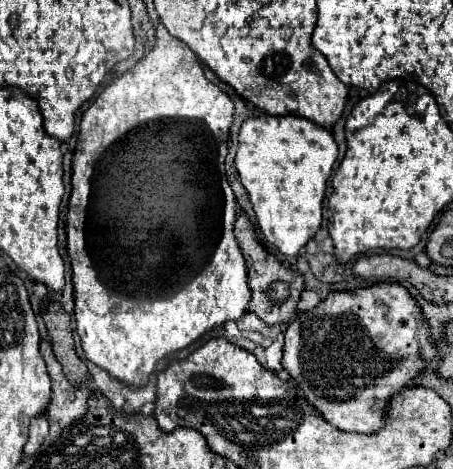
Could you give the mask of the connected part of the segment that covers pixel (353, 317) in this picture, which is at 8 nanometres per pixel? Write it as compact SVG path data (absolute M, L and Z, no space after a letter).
M379 282L349 292L331 292L313 310L297 314L285 330L283 368L295 380L301 396L329 424L345 432L373 434L387 418L389 398L401 392L407 382L413 382L421 374L421 366L433 362L435 356L437 350L429 338L429 326L411 294L399 284Z

